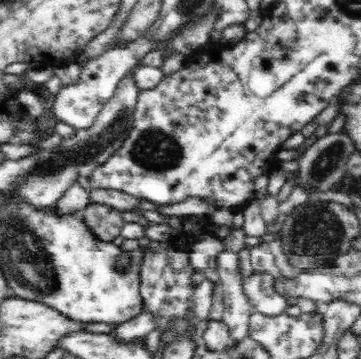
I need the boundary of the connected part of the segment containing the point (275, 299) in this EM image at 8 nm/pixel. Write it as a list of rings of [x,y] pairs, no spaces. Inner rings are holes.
[[[252,273],[243,281],[243,293],[247,301],[254,306],[254,310],[262,312],[267,316],[283,314],[288,308],[287,299],[277,292],[276,279],[271,274]]]

